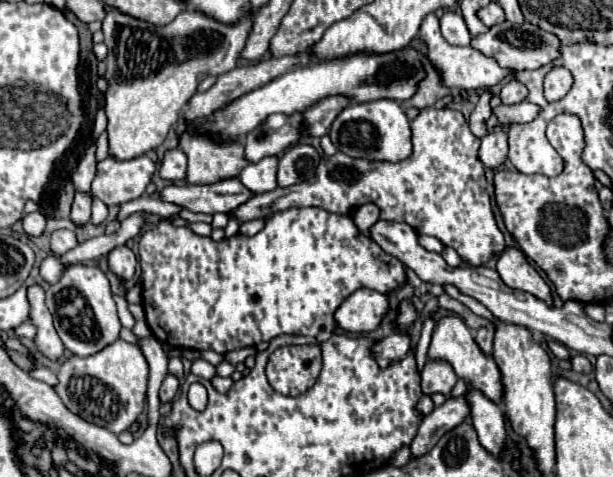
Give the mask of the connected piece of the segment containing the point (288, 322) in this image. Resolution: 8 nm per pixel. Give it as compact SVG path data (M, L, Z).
M292 208L292 210L286 210L286 212L278 212L278 214L274 214L274 216L270 216L266 220L266 226L256 236L248 238L248 236L242 236L242 234L236 234L236 236L224 238L220 242L196 236L188 228L176 228L168 220L162 220L160 224L152 226L150 230L146 230L142 234L142 238L140 238L140 266L142 266L142 306L144 306L146 322L148 322L150 330L152 330L152 334L162 344L168 344L172 348L198 350L198 352L202 352L202 350L214 350L218 354L226 354L230 350L238 350L238 348L246 348L246 346L258 346L260 342L270 342L270 340L274 340L276 336L282 336L282 334L312 336L312 338L316 338L316 342L328 340L334 334L334 330L336 330L334 310L354 290L358 290L358 288L370 288L370 290L386 294L386 292L392 292L396 286L400 286L400 284L406 282L404 264L400 260L396 260L394 256L386 254L368 236L360 234L350 216L338 216L338 214L326 212L322 208Z

